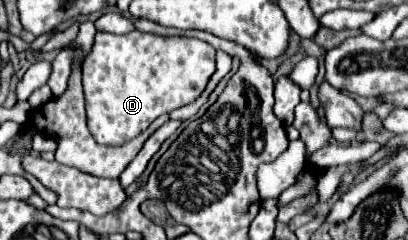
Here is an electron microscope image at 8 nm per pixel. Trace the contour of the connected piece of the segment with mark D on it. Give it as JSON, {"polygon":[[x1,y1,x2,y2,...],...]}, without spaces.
{"polygon":[[133,30,129,34,97,32,93,46,83,62,83,92,87,100,87,126,95,142,121,146,139,136,157,116,193,102,215,72,215,48,189,36,161,36]]}

